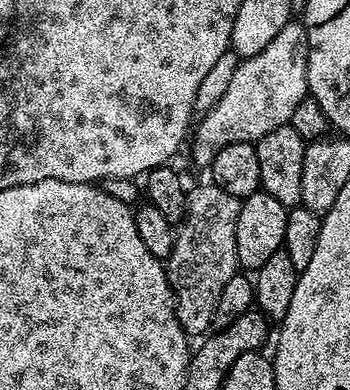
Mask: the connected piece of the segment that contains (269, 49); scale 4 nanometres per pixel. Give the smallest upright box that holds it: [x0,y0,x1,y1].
[190,21,308,169]

